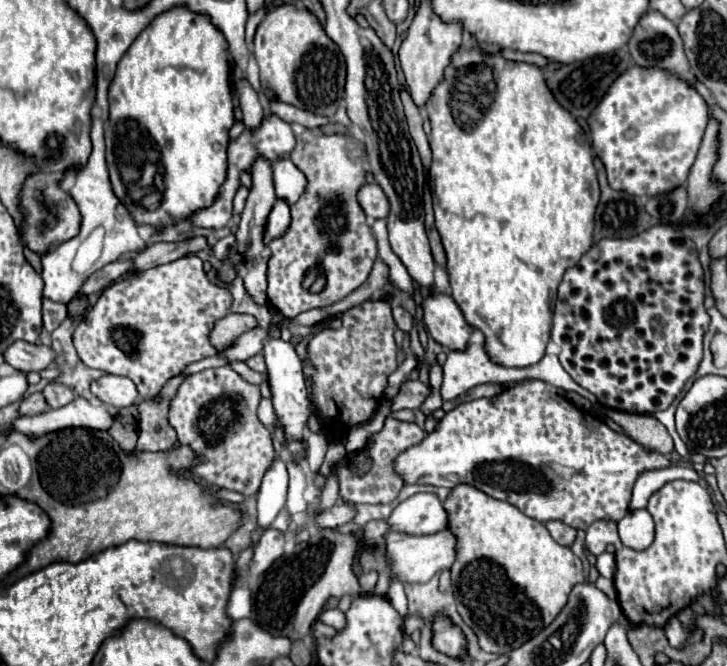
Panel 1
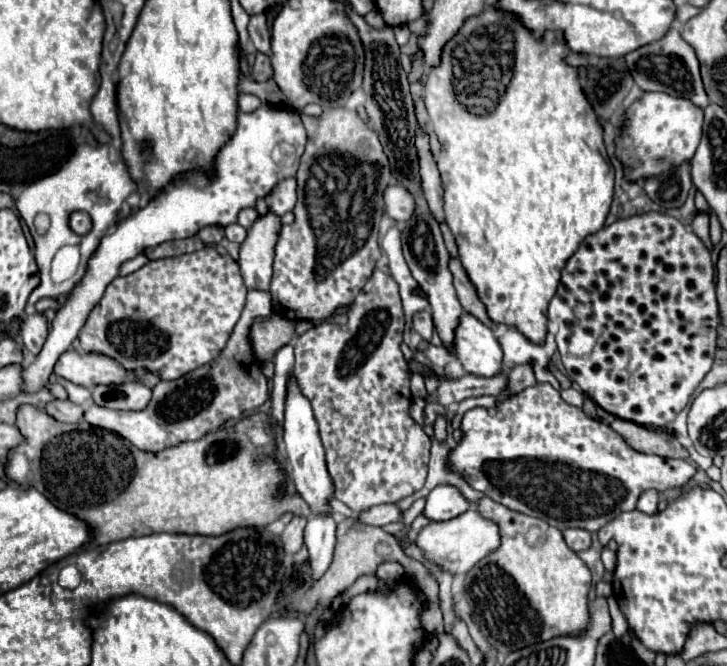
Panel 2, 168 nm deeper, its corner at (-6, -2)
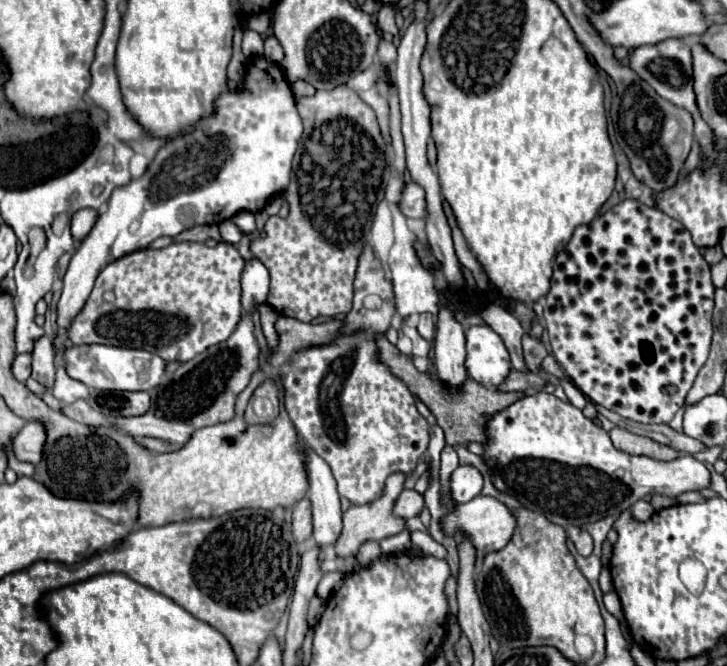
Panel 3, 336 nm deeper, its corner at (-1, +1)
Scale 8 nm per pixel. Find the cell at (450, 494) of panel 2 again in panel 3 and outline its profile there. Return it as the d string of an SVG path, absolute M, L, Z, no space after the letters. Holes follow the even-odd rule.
M458 467L450 475L450 499L454 505L466 503L480 495L482 475L474 467Z

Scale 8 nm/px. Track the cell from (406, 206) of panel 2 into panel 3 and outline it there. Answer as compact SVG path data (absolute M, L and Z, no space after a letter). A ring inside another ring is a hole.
M406 183L398 201L400 211L406 217L426 217L426 201L424 201L424 189L416 183Z

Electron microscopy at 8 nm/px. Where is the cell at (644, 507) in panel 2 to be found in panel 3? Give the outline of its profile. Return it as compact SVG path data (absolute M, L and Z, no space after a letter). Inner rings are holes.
M640 499L640 501L636 501L636 503L632 505L632 515L634 515L638 521L646 521L646 519L650 519L652 513L654 513L652 505L650 505L648 501L644 501L644 499Z

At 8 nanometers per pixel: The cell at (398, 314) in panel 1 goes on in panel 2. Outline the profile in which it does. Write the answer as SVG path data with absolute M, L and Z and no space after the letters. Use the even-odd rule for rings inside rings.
M423 310L421 314L415 314L413 316L413 330L421 334L423 340L431 340L431 334L433 334L433 318L431 318L431 312L429 310Z

